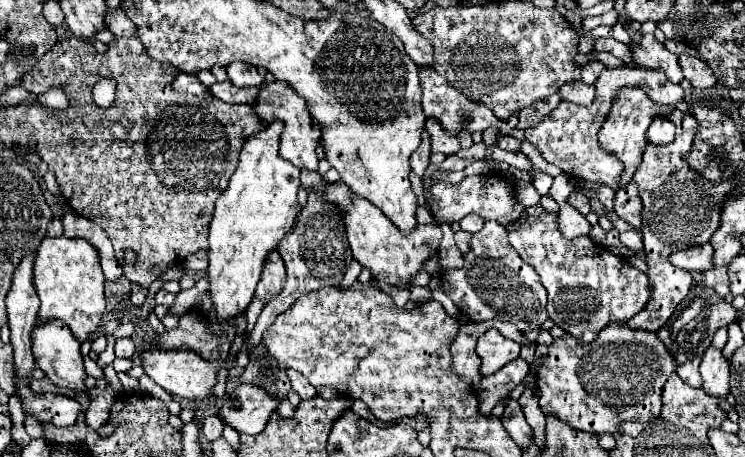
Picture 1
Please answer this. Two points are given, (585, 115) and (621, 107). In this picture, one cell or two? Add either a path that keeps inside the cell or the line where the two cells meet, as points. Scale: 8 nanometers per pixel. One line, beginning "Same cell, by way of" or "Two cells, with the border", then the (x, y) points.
Two cells, with the border (608, 151), (604, 150), (604, 147), (600, 144), (598, 138), (599, 131), (610, 111), (613, 95), (621, 87), (642, 87), (654, 102), (661, 105)

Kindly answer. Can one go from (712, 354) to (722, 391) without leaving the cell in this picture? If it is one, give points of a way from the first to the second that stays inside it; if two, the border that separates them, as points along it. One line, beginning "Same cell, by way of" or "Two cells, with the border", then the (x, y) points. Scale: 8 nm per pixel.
Same cell, by way of (708, 367), (712, 383)

